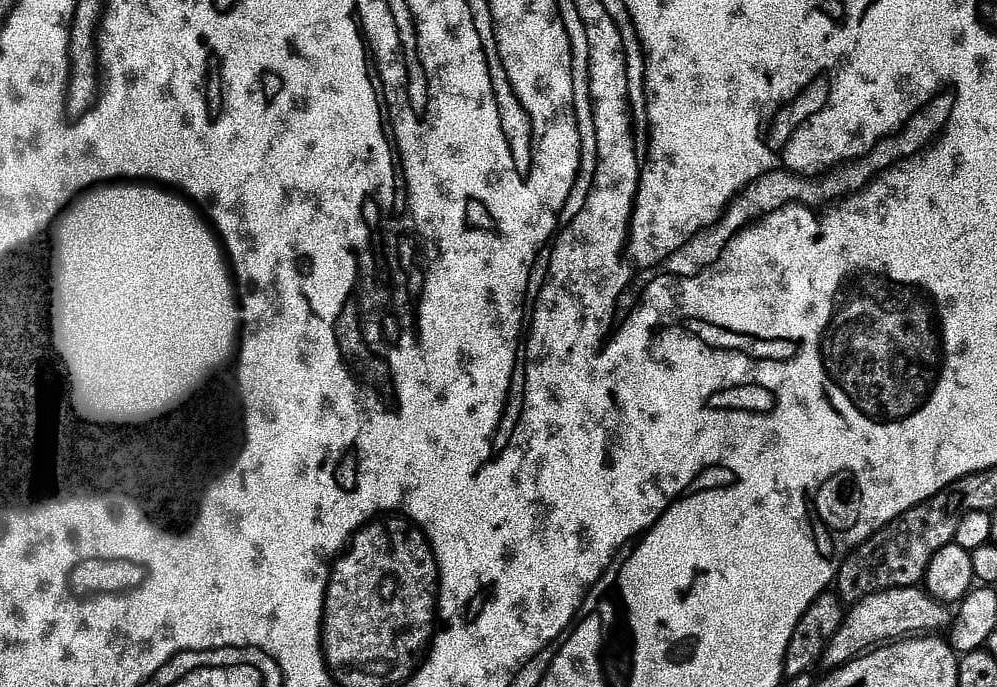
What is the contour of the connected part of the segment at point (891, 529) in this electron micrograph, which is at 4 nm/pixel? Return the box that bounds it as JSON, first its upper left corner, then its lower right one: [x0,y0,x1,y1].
[843,498,961,602]

